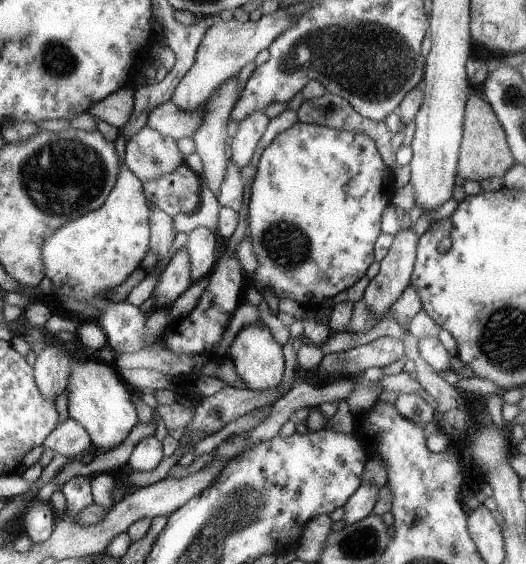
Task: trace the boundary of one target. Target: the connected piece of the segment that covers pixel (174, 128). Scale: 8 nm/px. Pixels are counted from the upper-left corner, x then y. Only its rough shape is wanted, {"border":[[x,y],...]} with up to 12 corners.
{"border":[[169,100],[149,112],[146,127],[175,140],[191,137],[202,106],[181,111]]}

